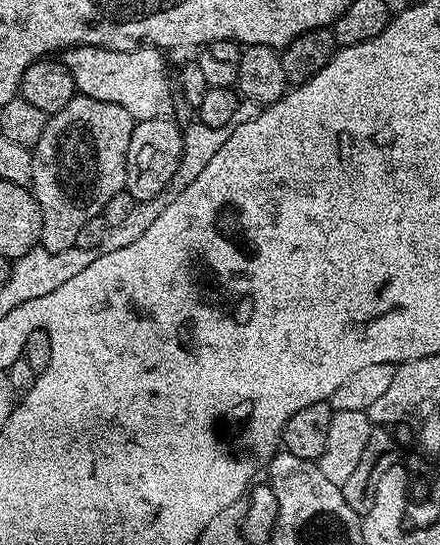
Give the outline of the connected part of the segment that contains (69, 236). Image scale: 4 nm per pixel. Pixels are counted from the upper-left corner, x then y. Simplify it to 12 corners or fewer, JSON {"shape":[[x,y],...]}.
{"shape":[[73,97],[32,149],[40,245],[125,192],[134,122]]}

